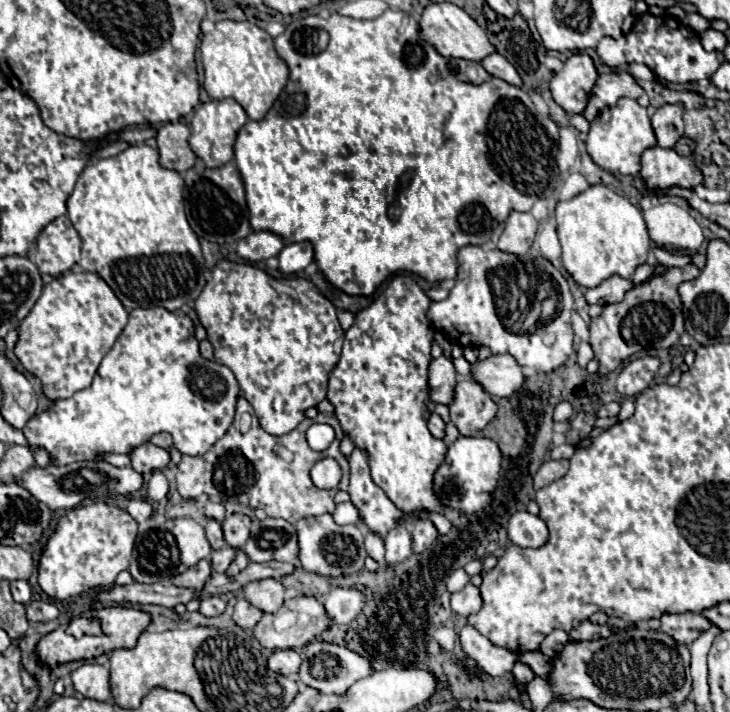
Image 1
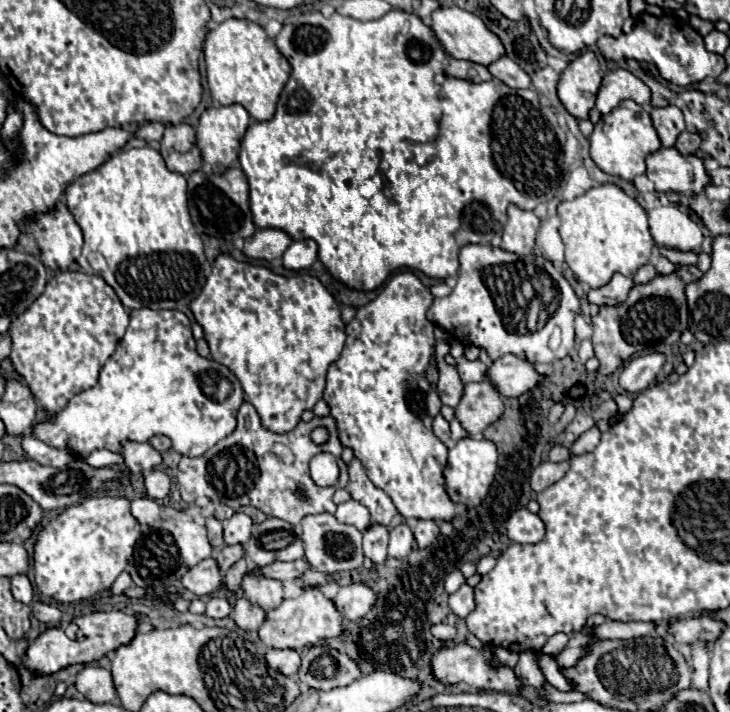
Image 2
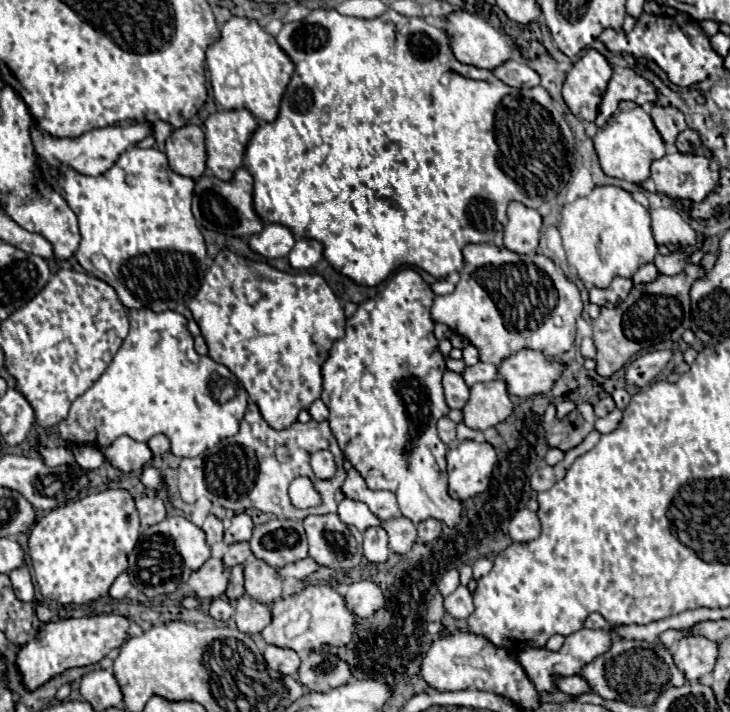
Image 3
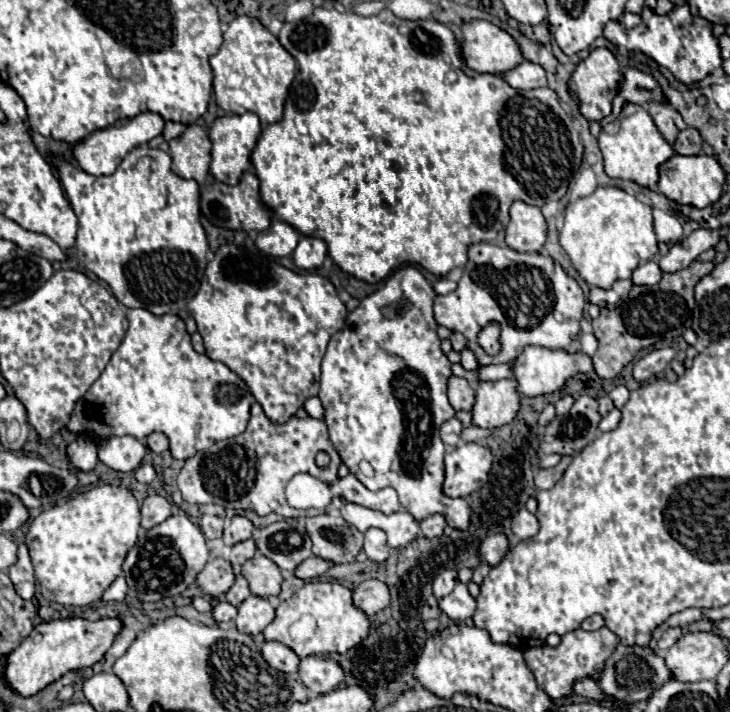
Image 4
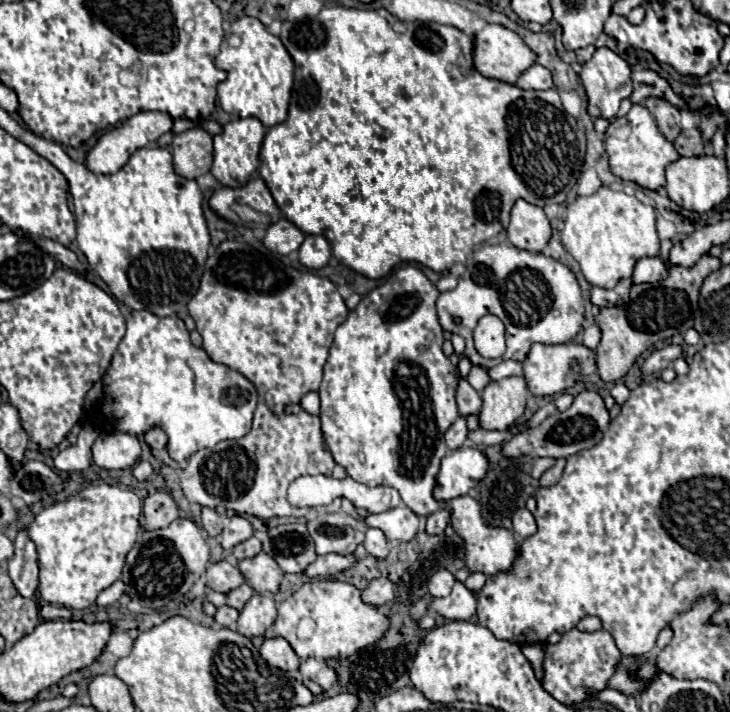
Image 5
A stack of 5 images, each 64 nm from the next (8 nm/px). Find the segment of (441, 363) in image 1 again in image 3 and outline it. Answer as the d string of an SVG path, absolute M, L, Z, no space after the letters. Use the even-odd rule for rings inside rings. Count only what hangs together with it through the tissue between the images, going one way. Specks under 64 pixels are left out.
M446 370L442 384L444 384L444 394L446 394L446 404L450 408L460 408L462 410L466 406L468 398L470 398L470 388L464 382L464 378L456 372Z

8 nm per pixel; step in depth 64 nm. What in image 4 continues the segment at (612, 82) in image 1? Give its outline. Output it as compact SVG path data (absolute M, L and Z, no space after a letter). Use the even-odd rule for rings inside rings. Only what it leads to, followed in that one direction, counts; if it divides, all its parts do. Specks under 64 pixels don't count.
M636 68L624 70L624 84L620 86L620 96L616 96L612 116L606 116L600 124L606 126L608 122L612 122L618 116L622 102L626 102L626 100L632 104L644 104L645 101L650 102L650 100L660 102L662 100L662 88L650 74L644 74Z

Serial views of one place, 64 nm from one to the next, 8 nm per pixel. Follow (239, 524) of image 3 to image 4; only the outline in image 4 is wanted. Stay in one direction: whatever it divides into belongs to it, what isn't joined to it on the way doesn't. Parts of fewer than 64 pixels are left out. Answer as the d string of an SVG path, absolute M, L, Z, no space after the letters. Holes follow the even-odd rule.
M232 516L230 524L224 528L224 544L234 546L242 540L248 540L252 536L252 522L246 516Z

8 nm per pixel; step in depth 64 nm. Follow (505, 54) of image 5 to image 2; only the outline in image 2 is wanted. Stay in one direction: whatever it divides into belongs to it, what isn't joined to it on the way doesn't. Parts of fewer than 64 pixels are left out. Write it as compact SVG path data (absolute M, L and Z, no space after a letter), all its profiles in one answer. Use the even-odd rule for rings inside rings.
M440 6L432 14L432 28L434 28L438 40L444 44L444 50L458 60L468 60L468 62L476 62L482 66L490 66L492 62L502 58L506 52L502 40L478 16L466 12L458 6L450 6L450 8Z

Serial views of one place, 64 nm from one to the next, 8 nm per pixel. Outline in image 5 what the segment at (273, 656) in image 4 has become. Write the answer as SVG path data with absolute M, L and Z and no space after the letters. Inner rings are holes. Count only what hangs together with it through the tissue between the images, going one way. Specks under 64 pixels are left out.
M266 638L260 646L260 654L270 666L276 666L286 672L296 670L300 664L300 658L292 650L290 642L286 642L284 638Z

